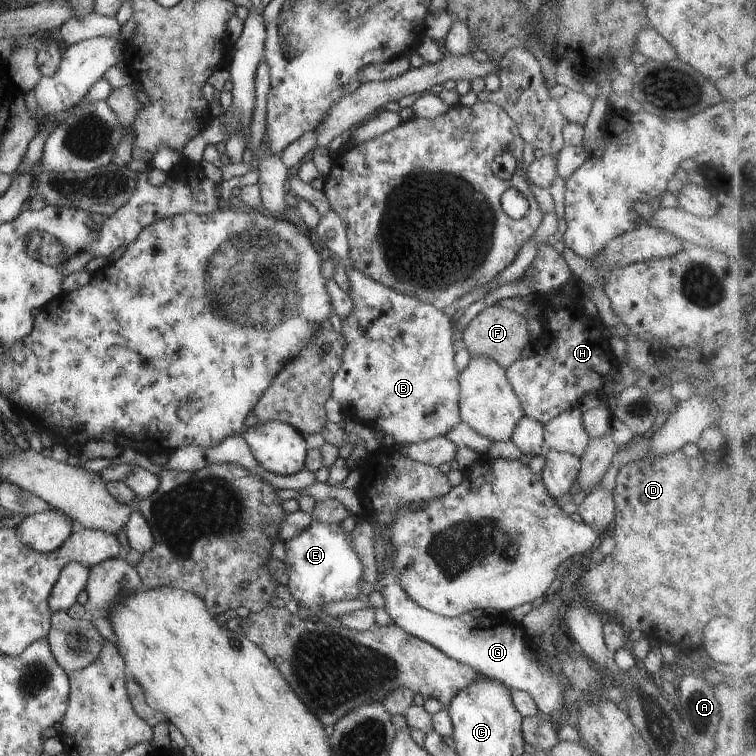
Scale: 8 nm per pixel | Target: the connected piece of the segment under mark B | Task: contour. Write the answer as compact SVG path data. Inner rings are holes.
M329 209L325 216L319 218L315 234L322 238L327 250L335 254L336 260L344 267L349 282L347 296L353 302L352 310L340 320L340 334L345 340L345 346L341 364L330 382L331 398L341 404L343 410L349 408L349 402L355 404L359 398L363 398L363 406L375 406L375 410L371 410L371 416L375 418L373 428L389 435L393 440L393 446L407 446L433 437L443 437L445 432L449 432L461 421L458 411L459 372L453 363L454 353L451 346L453 317L447 316L442 309L421 302L417 297L403 295L375 282L361 270L355 270L349 260L344 224L333 210Z

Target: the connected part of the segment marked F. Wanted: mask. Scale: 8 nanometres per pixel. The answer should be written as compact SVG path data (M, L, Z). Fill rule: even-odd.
M496 304L483 308L462 330L461 340L465 344L467 354L470 358L483 355L491 357L506 369L514 360L519 359L521 350L529 345L529 332L525 320L523 315Z

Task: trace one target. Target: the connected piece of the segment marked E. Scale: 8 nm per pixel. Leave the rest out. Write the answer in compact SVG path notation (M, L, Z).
M312 523L288 541L284 541L286 572L289 575L287 588L299 607L309 608L311 616L317 616L319 606L338 600L351 600L359 592L359 581L362 580L362 566L358 554L351 548L350 533L343 533L338 523Z

